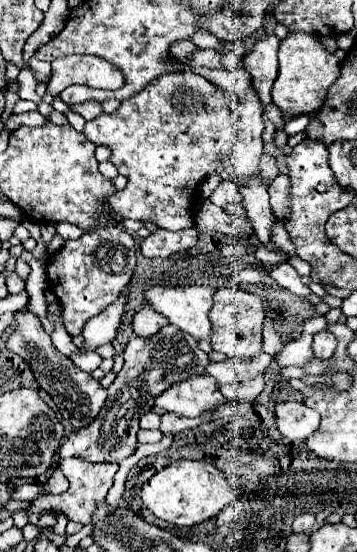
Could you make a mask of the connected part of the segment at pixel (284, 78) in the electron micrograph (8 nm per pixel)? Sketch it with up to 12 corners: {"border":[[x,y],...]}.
{"border":[[315,35],[279,49],[273,103],[283,115],[323,107],[341,63]]}

